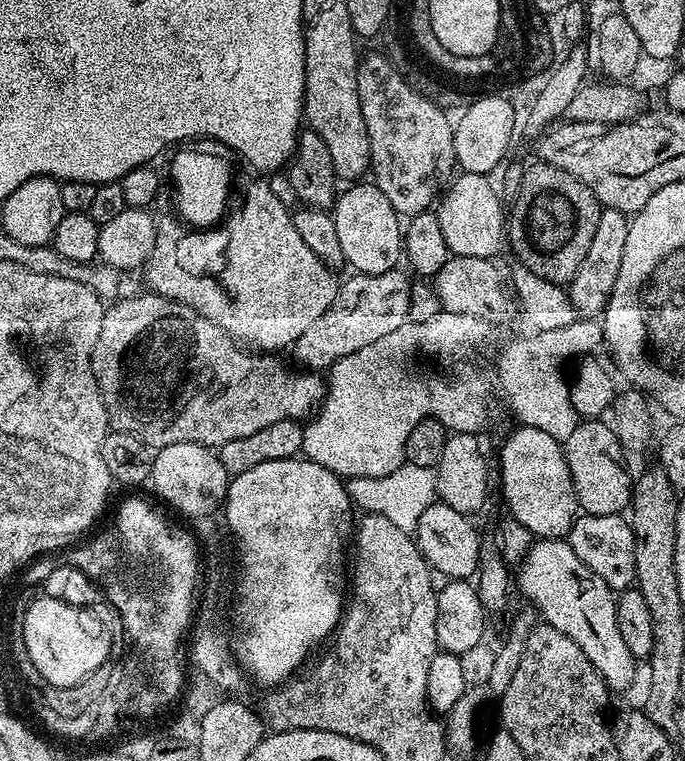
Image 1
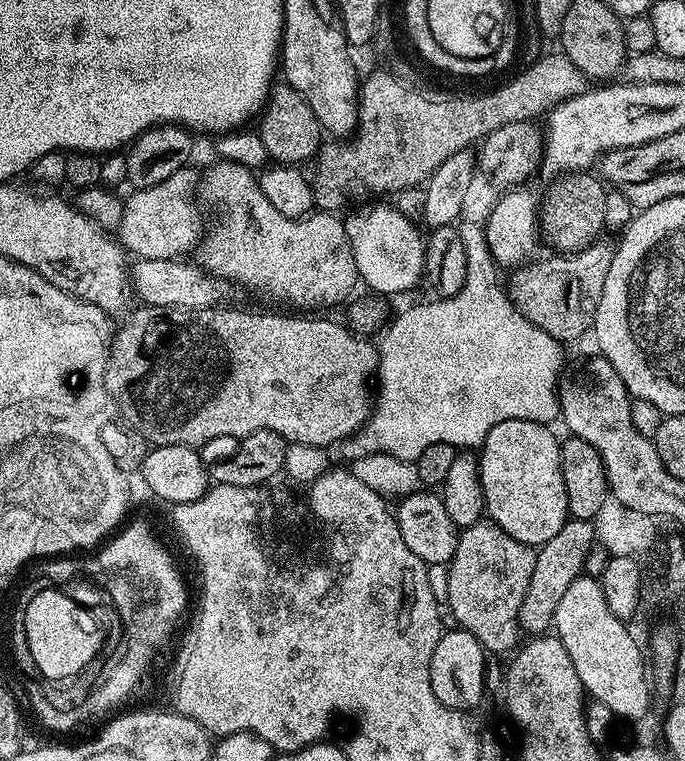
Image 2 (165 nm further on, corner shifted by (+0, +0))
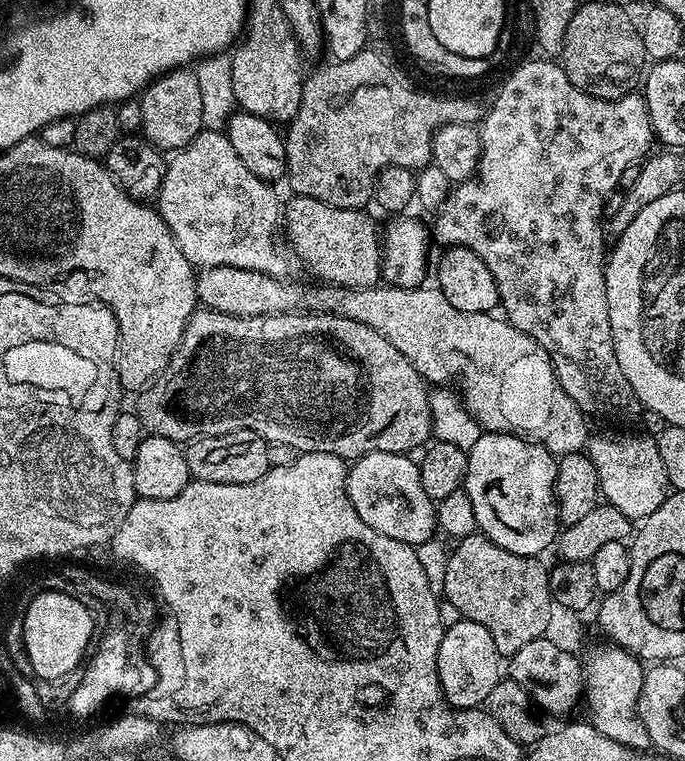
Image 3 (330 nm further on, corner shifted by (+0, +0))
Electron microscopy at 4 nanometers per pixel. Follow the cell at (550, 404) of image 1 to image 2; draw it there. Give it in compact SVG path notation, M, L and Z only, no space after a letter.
M464 284L462 290L458 290L458 294L443 298L432 298L429 304L416 304L413 308L406 309L392 325L390 324L383 329L383 332L385 331L384 337L378 340L380 354L378 395L374 400L372 414L368 417L368 423L359 432L349 436L342 444L342 449L344 448L349 461L353 462L363 456L381 452L392 455L396 459L414 462L422 454L422 450L426 450L426 446L434 446L434 442L452 444L457 450L476 450L483 445L486 434L490 434L490 430L494 430L494 426L498 426L498 422L533 420L539 424L551 425L553 423L552 419L555 416L557 419L561 415L558 383L556 384L556 375L559 374L560 367L564 364L564 352L560 349L563 348L561 341L556 340L550 334L546 334L538 326L534 326L534 322L525 318L512 305L512 300L509 299L507 291L504 291L501 296L472 296L472 288L467 288Z

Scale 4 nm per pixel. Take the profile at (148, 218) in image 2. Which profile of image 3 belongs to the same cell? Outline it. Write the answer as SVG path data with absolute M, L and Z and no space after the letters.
M205 130L167 161L156 209L197 269L234 266L284 278L291 273L294 252L282 239L285 205L272 188L238 158L223 131Z

